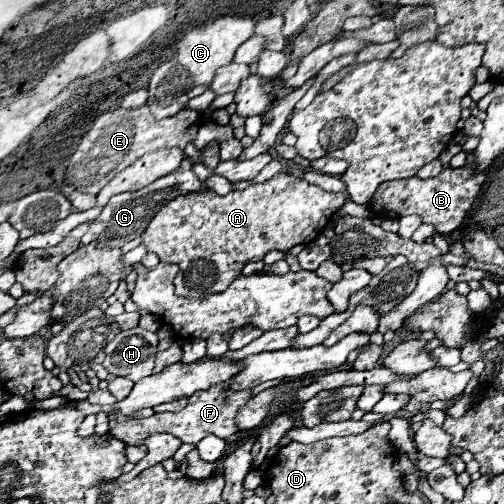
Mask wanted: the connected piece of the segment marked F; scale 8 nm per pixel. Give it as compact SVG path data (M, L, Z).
M226 380L224 384L216 384L204 392L192 394L188 398L188 406L180 412L152 414L150 418L140 418L140 420L130 418L124 422L116 422L108 434L122 440L126 446L142 446L148 436L158 434L158 432L168 432L168 434L172 434L172 436L176 436L188 444L198 444L208 434L214 434L222 440L228 440L230 436L234 436L238 432L238 426L236 426L238 410L244 404L248 404L248 400L252 398L252 390L248 390L248 388L246 390L232 390L230 384L232 384L232 380Z

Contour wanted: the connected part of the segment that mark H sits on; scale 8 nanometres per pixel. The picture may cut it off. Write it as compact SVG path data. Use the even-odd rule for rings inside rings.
M136 326L130 332L118 332L104 348L104 368L114 376L126 376L132 382L152 374L158 336Z

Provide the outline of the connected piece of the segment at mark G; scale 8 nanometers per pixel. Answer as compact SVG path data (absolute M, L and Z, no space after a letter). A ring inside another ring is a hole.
M186 158L178 170L174 170L172 174L154 180L152 184L148 184L146 188L138 190L138 192L126 192L126 194L118 194L114 198L110 198L110 202L104 206L102 214L90 224L88 232L82 236L82 244L90 244L90 242L98 242L100 248L122 248L126 242L138 238L144 234L148 222L152 220L152 216L166 204L170 202L176 194L188 194L188 192L198 192L202 188L200 180L194 176L194 172L190 170L192 160Z

